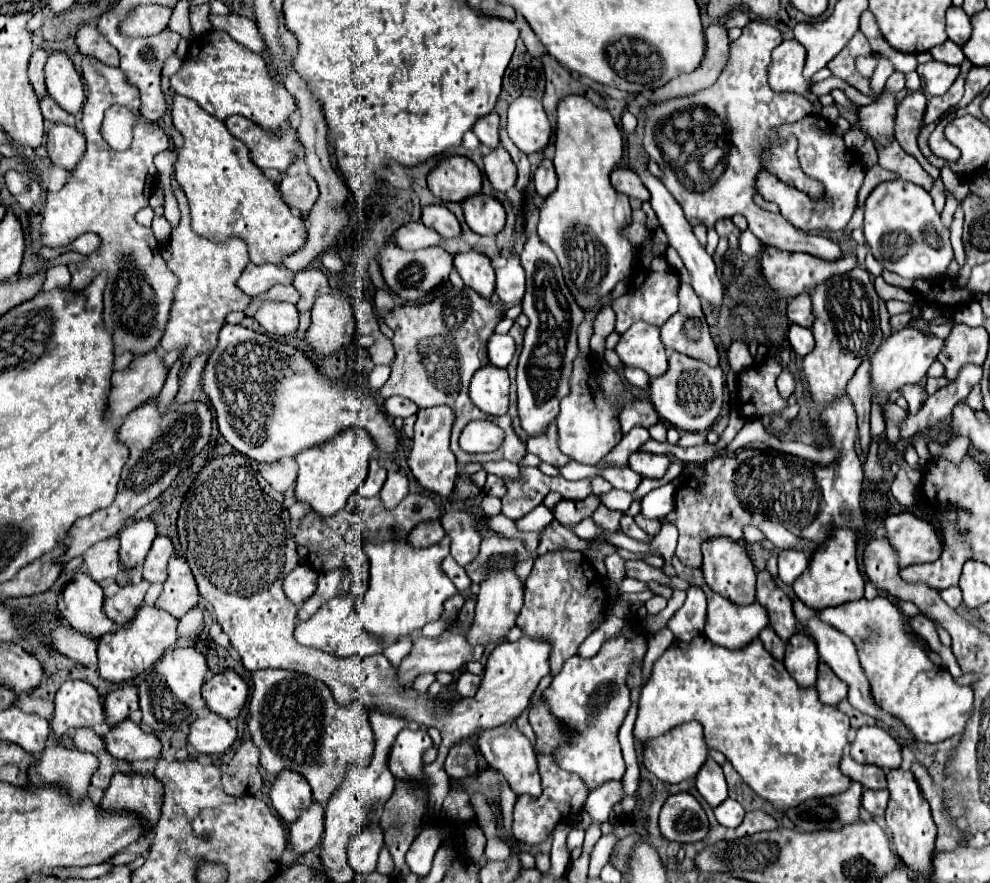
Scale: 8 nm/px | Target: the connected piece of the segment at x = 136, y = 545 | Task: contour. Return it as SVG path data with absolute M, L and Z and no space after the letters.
M140 519L120 531L120 567L124 571L136 567L140 561L146 559L150 545L156 537L156 527L150 519Z

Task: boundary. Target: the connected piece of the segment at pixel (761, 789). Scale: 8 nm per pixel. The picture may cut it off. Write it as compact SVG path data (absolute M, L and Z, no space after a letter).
M696 637L688 645L680 641L674 643L654 663L652 677L642 689L638 719L634 725L634 739L640 745L650 743L652 739L682 723L698 721L704 727L708 748L722 751L740 773L744 783L750 785L758 797L770 801L772 807L780 813L798 807L806 799L838 795L848 789L850 779L840 771L842 751L848 743L848 717L836 707L822 705L816 689L800 689L788 675L786 667L770 653L766 653L758 639L740 651L716 647L706 637Z

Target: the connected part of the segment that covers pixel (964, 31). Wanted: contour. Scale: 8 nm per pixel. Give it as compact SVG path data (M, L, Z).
M950 7L948 9L946 31L948 31L948 39L960 47L970 39L972 25L970 25L970 17L964 13L962 7Z

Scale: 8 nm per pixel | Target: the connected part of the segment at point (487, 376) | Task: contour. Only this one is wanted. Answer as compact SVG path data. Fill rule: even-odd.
M486 365L472 377L470 399L486 415L504 415L508 413L510 403L510 379L508 371L500 367Z

